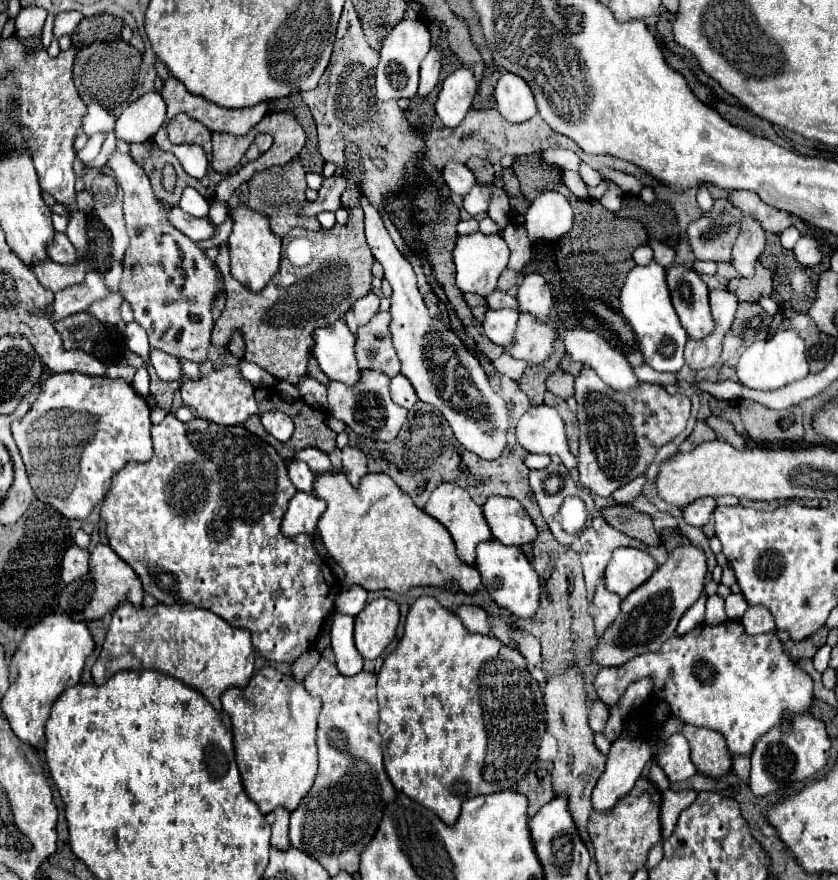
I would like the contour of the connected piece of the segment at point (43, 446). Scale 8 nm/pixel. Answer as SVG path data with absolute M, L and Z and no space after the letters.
M67 371L67 373L55 373L51 375L43 387L41 387L41 393L37 397L37 401L33 403L31 411L19 419L19 421L13 421L11 425L11 431L13 431L13 437L15 437L15 443L21 451L21 457L25 461L25 467L27 467L27 475L29 475L29 483L35 491L35 495L55 507L59 513L63 513L67 519L85 519L89 517L89 513L93 511L93 507L103 499L103 495L107 493L107 487L111 483L111 477L121 469L125 467L125 463L129 461L141 461L141 463L147 463L151 457L153 457L153 445L151 445L151 421L149 421L149 413L151 413L151 407L149 403L137 395L133 391L133 387L125 381L125 379L109 379L109 377L91 377L91 375L83 375L83 373L77 373L77 371Z

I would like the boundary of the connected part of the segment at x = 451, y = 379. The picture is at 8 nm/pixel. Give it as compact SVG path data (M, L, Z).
M361 197L365 213L365 237L373 257L383 265L385 279L391 283L391 323L389 331L393 347L401 361L401 373L411 381L417 397L431 403L449 421L459 443L483 459L495 459L505 447L505 431L509 427L509 413L505 401L491 389L487 375L479 361L467 351L463 341L441 321L429 317L427 305L417 289L417 279L411 263L393 243L383 217L375 207Z

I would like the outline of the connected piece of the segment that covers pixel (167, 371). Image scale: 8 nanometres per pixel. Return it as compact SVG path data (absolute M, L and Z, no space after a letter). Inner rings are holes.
M151 349L149 361L151 361L151 365L155 367L159 379L163 379L163 381L183 381L183 379L185 379L185 373L183 373L183 369L181 369L179 359L167 355L165 351Z

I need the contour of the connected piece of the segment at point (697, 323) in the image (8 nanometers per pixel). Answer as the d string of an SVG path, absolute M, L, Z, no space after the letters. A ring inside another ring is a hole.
M669 265L667 287L671 291L673 307L691 339L703 339L713 329L709 313L709 289L695 269L685 265Z

